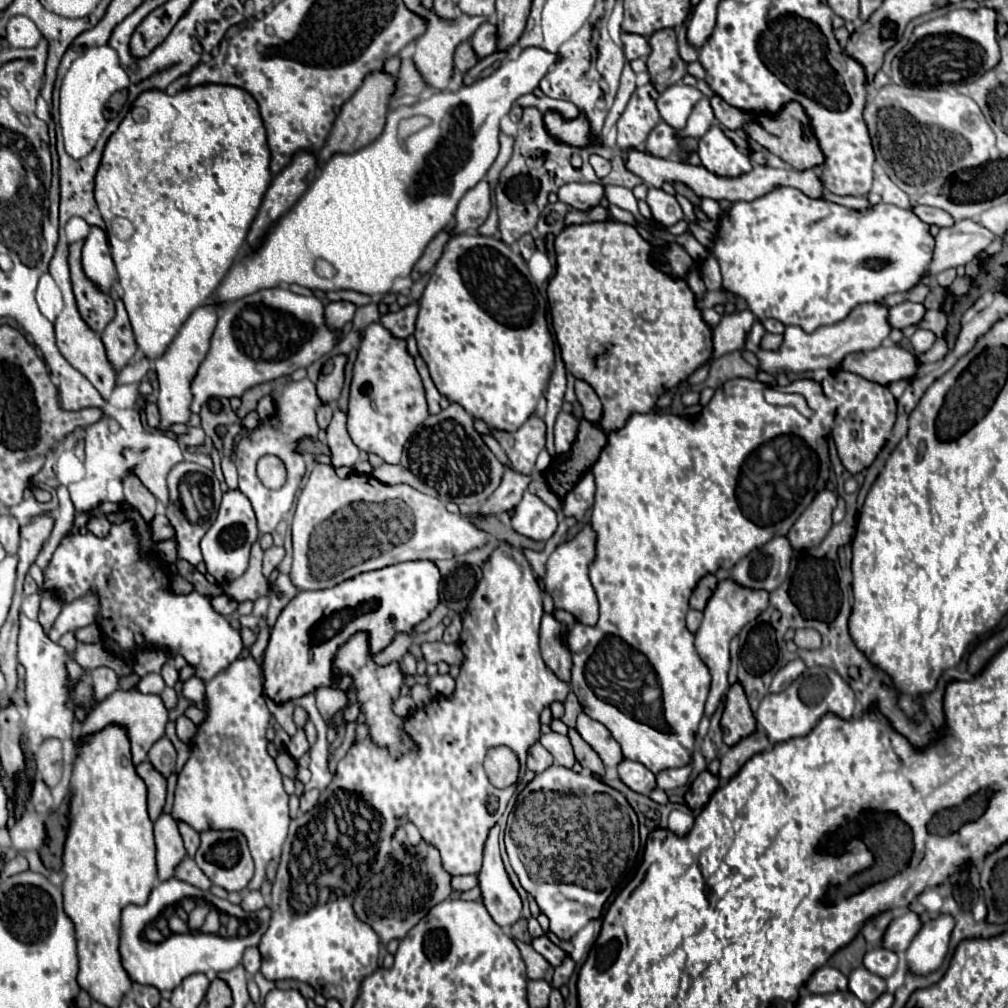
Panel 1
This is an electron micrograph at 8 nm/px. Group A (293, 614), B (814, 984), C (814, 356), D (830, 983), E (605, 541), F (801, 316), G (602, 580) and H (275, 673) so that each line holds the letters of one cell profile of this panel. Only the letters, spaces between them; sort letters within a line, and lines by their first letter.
A H
B D
C
E G
F

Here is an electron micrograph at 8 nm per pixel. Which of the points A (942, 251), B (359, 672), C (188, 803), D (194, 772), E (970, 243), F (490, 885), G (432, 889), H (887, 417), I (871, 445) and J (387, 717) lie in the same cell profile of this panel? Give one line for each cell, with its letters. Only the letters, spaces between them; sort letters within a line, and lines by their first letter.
A E
B J
C D
F
G
H I

